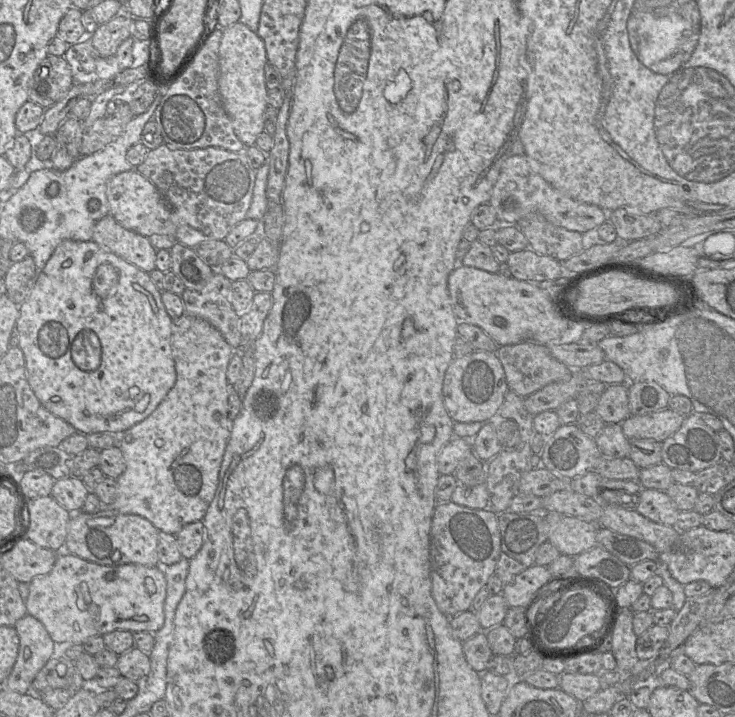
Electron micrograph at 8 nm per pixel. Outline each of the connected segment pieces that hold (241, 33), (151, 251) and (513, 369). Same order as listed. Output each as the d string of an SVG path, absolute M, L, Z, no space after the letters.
M236 22L223 28L219 63L219 92L234 132L245 147L255 145L257 137L264 131L264 112L268 104L265 81L268 58L265 43L255 31L241 22Z
M110 214L95 224L92 240L102 248L116 254L147 273L151 273L156 269L155 262L158 250L152 246L149 238L122 227Z
M530 340L499 346L496 355L503 366L509 390L522 398L530 396L553 382L569 380L573 372L571 368L554 358L546 345Z

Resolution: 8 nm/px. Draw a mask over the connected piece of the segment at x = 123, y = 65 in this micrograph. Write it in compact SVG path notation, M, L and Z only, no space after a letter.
M87 33L77 43L69 45L64 54L72 71L73 85L113 78L133 65L135 39L132 36L128 37L119 46L114 55L102 58L93 47L92 34Z

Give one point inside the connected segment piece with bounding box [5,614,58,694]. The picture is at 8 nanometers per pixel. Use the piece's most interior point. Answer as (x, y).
(36, 647)

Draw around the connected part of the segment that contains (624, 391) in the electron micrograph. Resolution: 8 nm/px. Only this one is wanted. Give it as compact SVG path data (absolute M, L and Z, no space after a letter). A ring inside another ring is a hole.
M628 383L608 385L594 411L606 424L621 424L630 415Z

